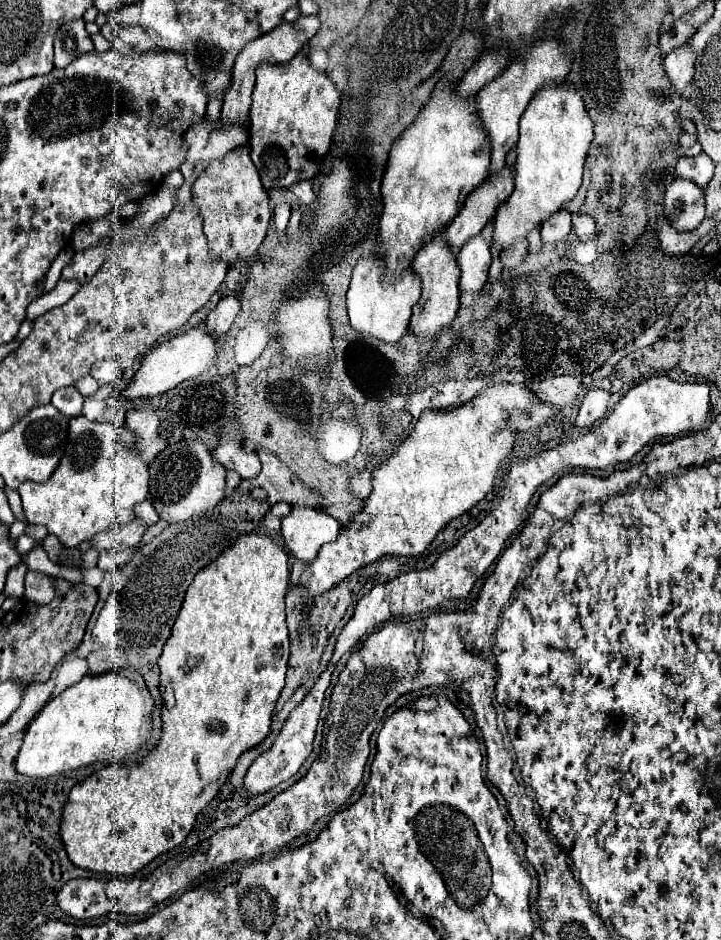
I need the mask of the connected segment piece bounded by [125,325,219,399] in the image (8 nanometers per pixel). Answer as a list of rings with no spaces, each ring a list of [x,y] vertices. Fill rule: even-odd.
[[[203,325],[191,327],[189,331],[177,335],[169,341],[163,341],[159,347],[155,347],[153,351],[149,351],[143,357],[139,371],[133,375],[129,387],[125,389],[125,399],[163,395],[163,393],[175,389],[179,383],[193,379],[193,377],[199,377],[201,373],[205,373],[215,363],[217,345],[219,345],[217,339],[211,337]]]

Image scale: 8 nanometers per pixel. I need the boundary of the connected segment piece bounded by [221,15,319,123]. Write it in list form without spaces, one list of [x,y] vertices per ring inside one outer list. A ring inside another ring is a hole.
[[[301,15],[295,23],[281,23],[273,31],[261,35],[259,39],[249,41],[241,53],[237,55],[233,75],[231,75],[231,85],[223,97],[223,111],[221,111],[221,121],[223,123],[241,123],[249,115],[251,107],[251,95],[255,89],[255,69],[261,63],[273,63],[273,65],[285,65],[289,63],[307,43],[309,39],[319,31],[319,17],[305,17]]]

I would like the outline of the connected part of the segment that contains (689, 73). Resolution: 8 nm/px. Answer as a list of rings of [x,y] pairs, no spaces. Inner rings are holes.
[[[689,45],[677,47],[675,51],[671,51],[671,53],[663,59],[665,73],[667,73],[667,77],[671,79],[671,83],[673,83],[673,87],[675,87],[677,91],[685,89],[685,87],[693,81],[695,63],[697,63],[697,57],[695,57],[695,53],[691,51]]]

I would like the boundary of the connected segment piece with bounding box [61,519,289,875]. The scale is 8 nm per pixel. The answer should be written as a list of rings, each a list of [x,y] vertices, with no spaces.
[[[265,519],[257,533],[241,535],[233,547],[195,575],[173,633],[159,657],[159,691],[163,697],[159,745],[141,763],[105,767],[69,793],[67,807],[63,809],[61,839],[75,865],[99,873],[133,875],[155,857],[181,845],[191,833],[199,811],[207,807],[231,775],[237,759],[269,735],[289,661],[289,633],[285,625],[287,587],[289,569],[281,535],[265,531]]]

